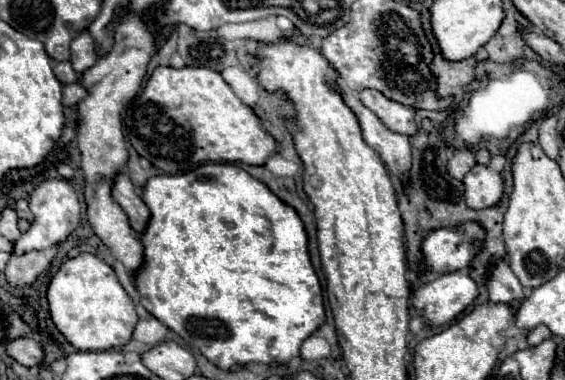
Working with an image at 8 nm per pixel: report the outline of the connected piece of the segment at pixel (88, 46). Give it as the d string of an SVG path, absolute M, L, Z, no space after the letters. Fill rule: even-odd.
M82 30L70 44L70 62L72 68L80 74L82 70L90 68L94 64L96 58L96 46L94 46L94 38L88 30Z

